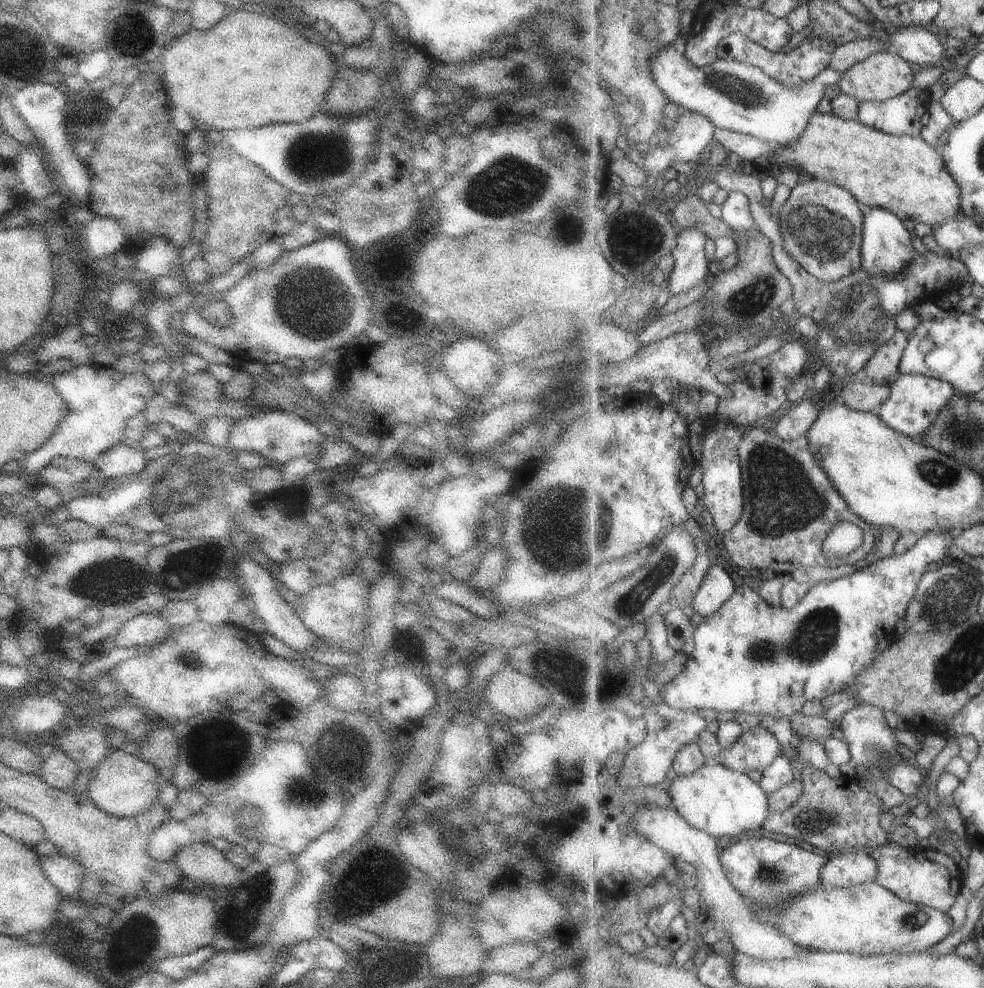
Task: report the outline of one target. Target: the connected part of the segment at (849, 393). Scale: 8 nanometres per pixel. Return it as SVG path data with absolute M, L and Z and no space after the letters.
M873 380L865 382L851 381L843 388L840 398L836 401L854 410L864 412L875 412L877 408L890 400L893 391L893 381L875 382Z

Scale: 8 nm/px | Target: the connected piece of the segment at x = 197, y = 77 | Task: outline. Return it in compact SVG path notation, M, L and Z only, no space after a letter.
M249 8L241 11L230 11L210 30L202 31L194 26L190 26L189 30L186 30L186 34L174 38L170 44L164 46L164 52L160 54L159 64L162 68L162 86L164 92L168 95L168 100L173 104L173 108L183 108L186 114L195 120L198 126L203 128L213 127L216 130L234 130L234 129L249 129L262 126L273 125L276 123L290 123L298 124L300 122L308 122L318 110L323 110L326 94L330 92L330 86L332 86L332 80L336 76L336 70L339 65L339 60L333 54L333 52L327 50L326 46L320 46L316 43L312 43L309 38L304 38L302 34L299 34L293 26L277 20L275 17L266 15L264 13L254 13Z

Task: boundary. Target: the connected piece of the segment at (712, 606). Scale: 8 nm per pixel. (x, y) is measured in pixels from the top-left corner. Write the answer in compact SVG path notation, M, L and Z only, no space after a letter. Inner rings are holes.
M716 561L702 588L696 594L692 608L704 620L708 620L720 612L720 608L732 598L736 589L732 576Z

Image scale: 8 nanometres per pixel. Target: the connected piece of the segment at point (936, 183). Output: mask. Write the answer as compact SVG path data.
M816 112L808 122L806 132L796 140L792 146L778 146L772 154L772 164L790 169L800 166L802 173L812 178L819 178L838 186L848 188L861 201L862 206L882 208L894 212L902 220L910 218L915 222L930 224L933 228L956 217L963 211L962 188L956 177L949 171L943 151L938 150L934 144L926 142L922 135L894 136L882 129L872 128L864 124L859 118L846 120L836 114L822 114Z

